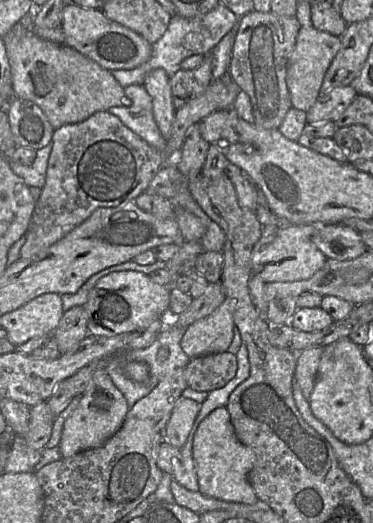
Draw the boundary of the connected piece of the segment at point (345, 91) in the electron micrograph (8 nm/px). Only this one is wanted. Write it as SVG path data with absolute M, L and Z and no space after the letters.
M351 85L335 87L325 94L320 94L307 112L307 123L318 125L327 121L335 122L357 94Z

